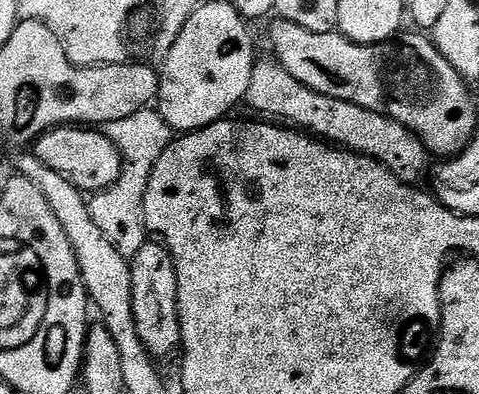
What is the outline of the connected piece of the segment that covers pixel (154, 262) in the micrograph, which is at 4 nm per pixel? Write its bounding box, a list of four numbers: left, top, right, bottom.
[129,239,182,359]

